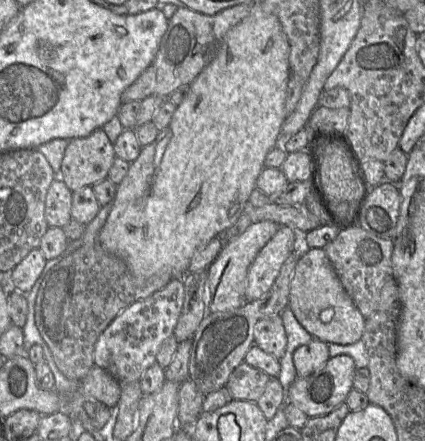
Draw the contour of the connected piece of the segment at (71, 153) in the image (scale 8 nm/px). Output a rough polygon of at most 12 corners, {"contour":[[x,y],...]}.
{"contour":[[102,128],[72,139],[58,178],[72,192],[106,179],[116,158]]}

